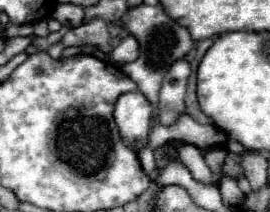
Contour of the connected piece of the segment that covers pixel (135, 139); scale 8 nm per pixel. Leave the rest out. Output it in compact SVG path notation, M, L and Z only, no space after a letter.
M141 91L123 93L117 99L113 113L121 137L129 141L135 149L141 149L147 143L151 115L153 115L153 107Z

